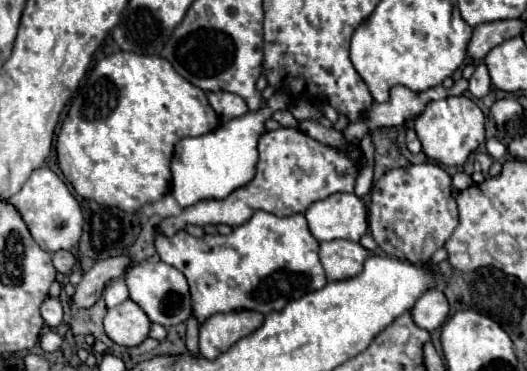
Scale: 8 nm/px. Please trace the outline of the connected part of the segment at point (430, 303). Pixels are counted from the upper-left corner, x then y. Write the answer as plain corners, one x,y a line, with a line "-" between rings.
430,289
414,303
410,313
418,327
434,331
444,323
448,315
448,301
440,289

